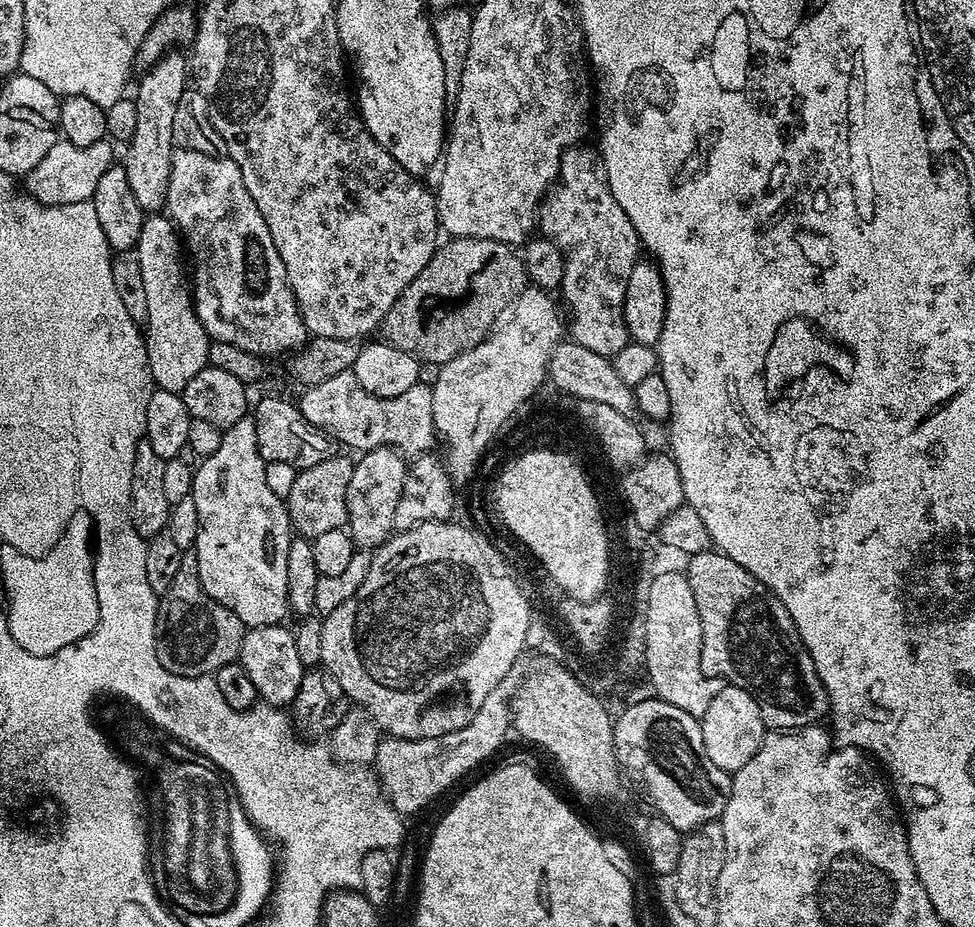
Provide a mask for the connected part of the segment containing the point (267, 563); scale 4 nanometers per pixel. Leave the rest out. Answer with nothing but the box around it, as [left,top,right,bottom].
[192,415,294,629]

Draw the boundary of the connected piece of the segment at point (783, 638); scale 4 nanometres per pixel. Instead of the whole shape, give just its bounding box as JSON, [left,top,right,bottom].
[686,550,828,730]

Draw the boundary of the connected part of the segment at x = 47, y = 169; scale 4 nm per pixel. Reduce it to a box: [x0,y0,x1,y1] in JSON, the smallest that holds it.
[26,138,113,206]

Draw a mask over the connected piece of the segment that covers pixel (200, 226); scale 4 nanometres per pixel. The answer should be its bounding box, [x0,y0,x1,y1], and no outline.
[166,148,310,358]

